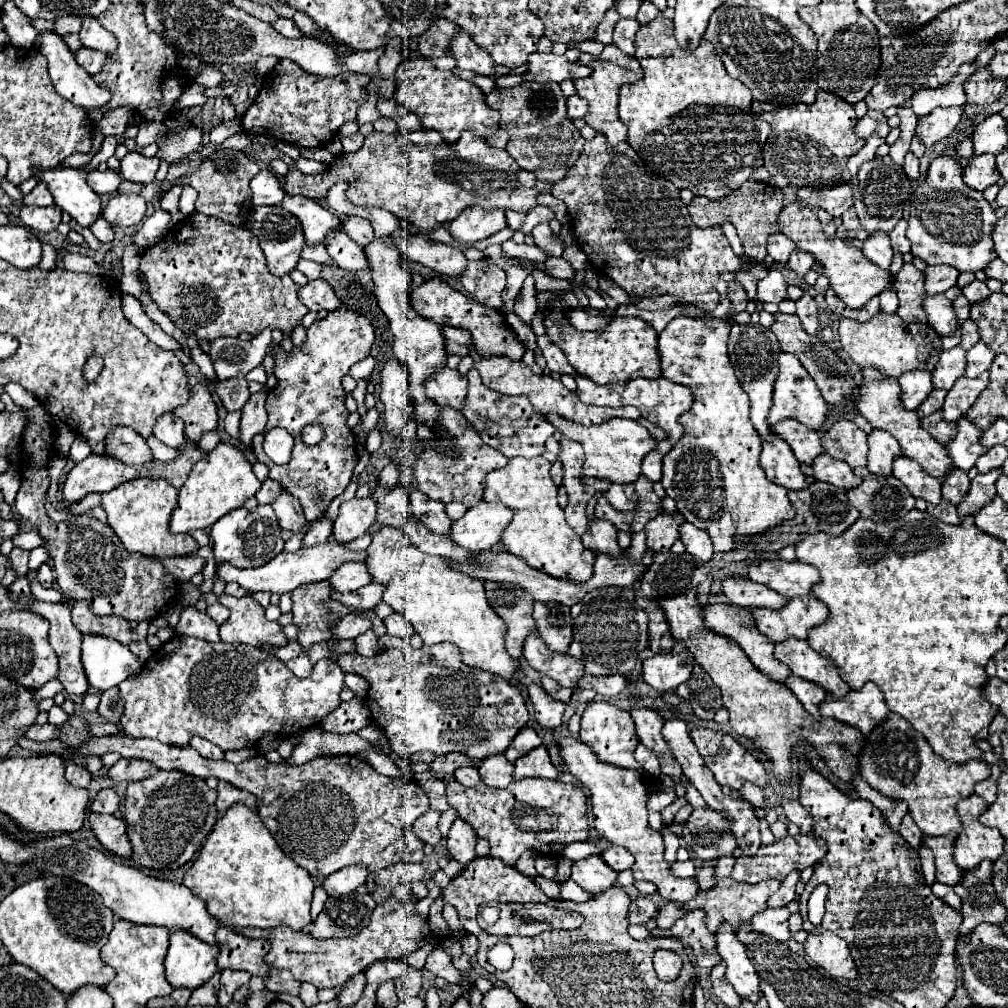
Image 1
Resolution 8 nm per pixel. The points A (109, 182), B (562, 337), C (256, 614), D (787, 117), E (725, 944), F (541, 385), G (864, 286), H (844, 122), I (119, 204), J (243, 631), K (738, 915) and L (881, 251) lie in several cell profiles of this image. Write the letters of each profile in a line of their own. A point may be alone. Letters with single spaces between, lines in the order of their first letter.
A
B
C J
D H
E
F
G
I
K
L

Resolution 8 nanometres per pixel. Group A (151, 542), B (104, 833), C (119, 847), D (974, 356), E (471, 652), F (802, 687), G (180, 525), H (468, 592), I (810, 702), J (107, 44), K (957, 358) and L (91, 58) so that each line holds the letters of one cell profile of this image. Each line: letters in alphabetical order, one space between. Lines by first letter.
A
B C
D
E H
F I
G
J
K
L

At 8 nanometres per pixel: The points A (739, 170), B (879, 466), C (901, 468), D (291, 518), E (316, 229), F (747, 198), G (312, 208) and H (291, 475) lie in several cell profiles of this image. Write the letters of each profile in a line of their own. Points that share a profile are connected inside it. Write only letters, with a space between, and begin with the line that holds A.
A
B
C
D
E G
F
H

